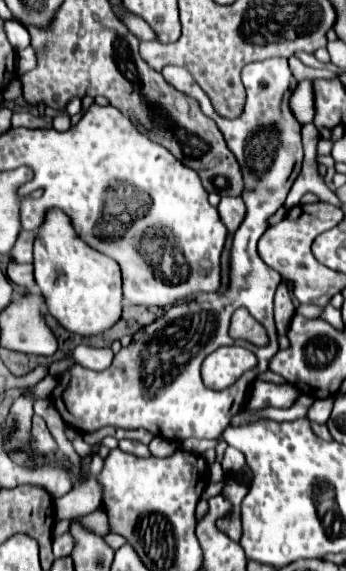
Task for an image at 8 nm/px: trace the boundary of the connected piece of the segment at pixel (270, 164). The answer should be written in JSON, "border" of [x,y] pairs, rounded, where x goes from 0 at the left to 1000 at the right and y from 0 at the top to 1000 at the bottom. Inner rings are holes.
{"border":[[[780,102],[757,109],[728,109],[705,119],[705,154],[711,154],[711,189],[694,207],[653,210],[636,207],[601,165],[549,137],[549,126],[520,116],[480,116],[468,133],[491,151],[526,165],[561,172],[578,193],[624,214],[671,270],[688,277],[705,336],[699,350],[711,357],[711,378],[676,410],[671,452],[665,452],[665,504],[653,515],[578,515],[566,525],[497,536],[468,557],[410,574],[370,609],[353,609],[329,634],[295,648],[272,651],[237,641],[214,641],[173,658],[156,680],[150,708],[173,722],[179,736],[231,753],[277,757],[301,746],[341,746],[358,753],[422,750],[439,764],[480,771],[538,771],[538,767],[636,767],[642,753],[665,746],[676,725],[694,725],[711,711],[711,694],[723,673],[740,658],[775,648],[780,630],[803,616],[803,585],[792,571],[792,511],[815,494],[798,473],[780,473],[746,448],[740,427],[769,406],[769,385],[786,378],[827,350],[827,340],[867,305],[873,291],[873,217],[838,193],[838,172],[861,151],[844,133],[827,102]],[[711,539],[775,581],[780,602],[746,609],[717,595],[676,595],[659,585],[665,553],[676,543]],[[636,606],[699,606],[740,620],[746,641],[699,655],[653,683],[607,683],[578,662],[584,630]]]}

